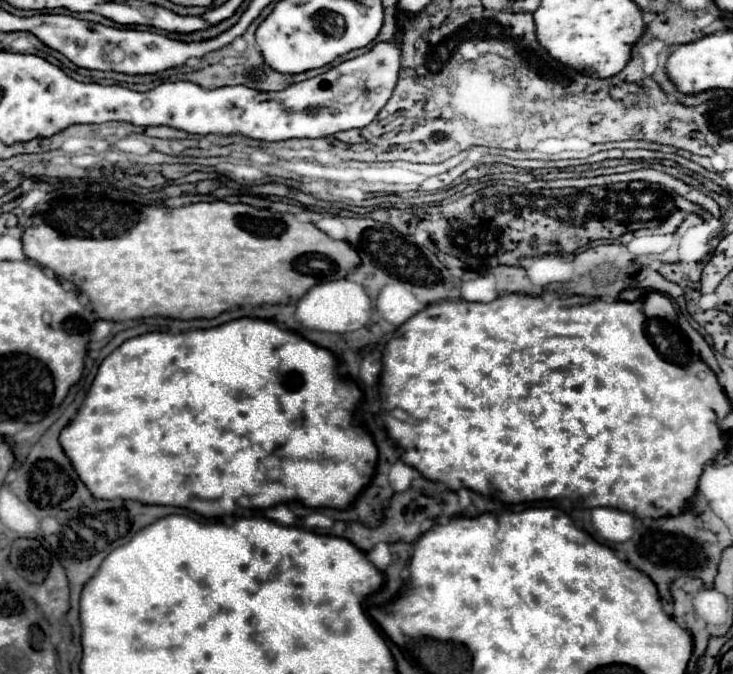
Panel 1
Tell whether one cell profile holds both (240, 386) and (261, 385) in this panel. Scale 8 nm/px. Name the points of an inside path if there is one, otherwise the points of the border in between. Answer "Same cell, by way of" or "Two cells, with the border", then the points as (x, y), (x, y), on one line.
Same cell, by way of (252, 379)

